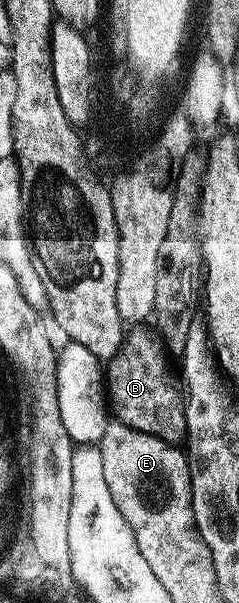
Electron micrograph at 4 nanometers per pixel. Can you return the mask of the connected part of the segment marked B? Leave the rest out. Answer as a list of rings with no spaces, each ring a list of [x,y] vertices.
[[[134,327],[125,334],[115,357],[109,358],[104,369],[105,392],[113,416],[136,431],[156,435],[171,443],[185,438],[184,397],[177,381],[166,367],[167,354],[161,340],[146,327]]]

